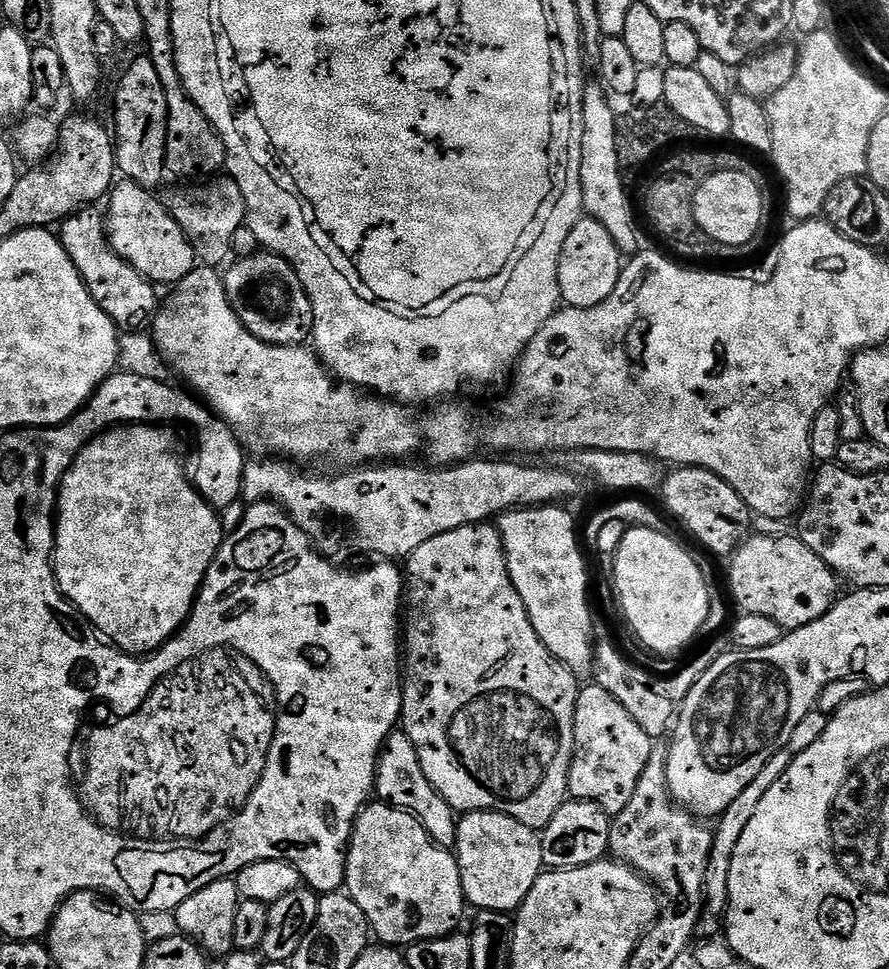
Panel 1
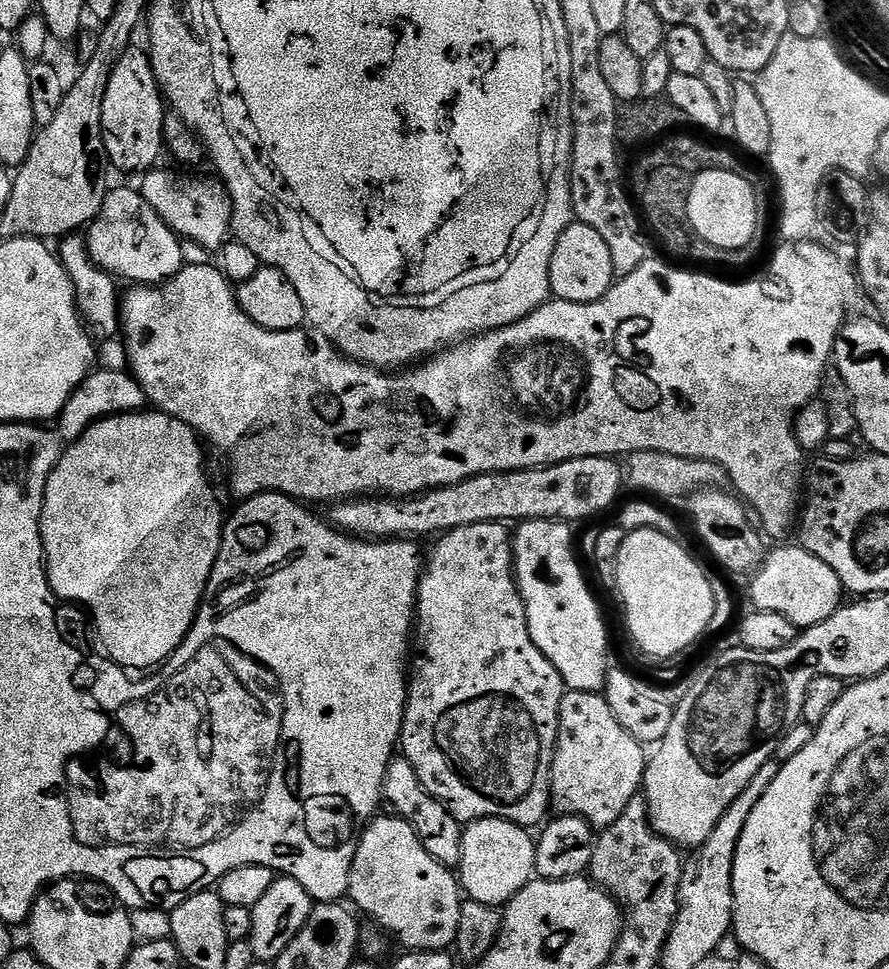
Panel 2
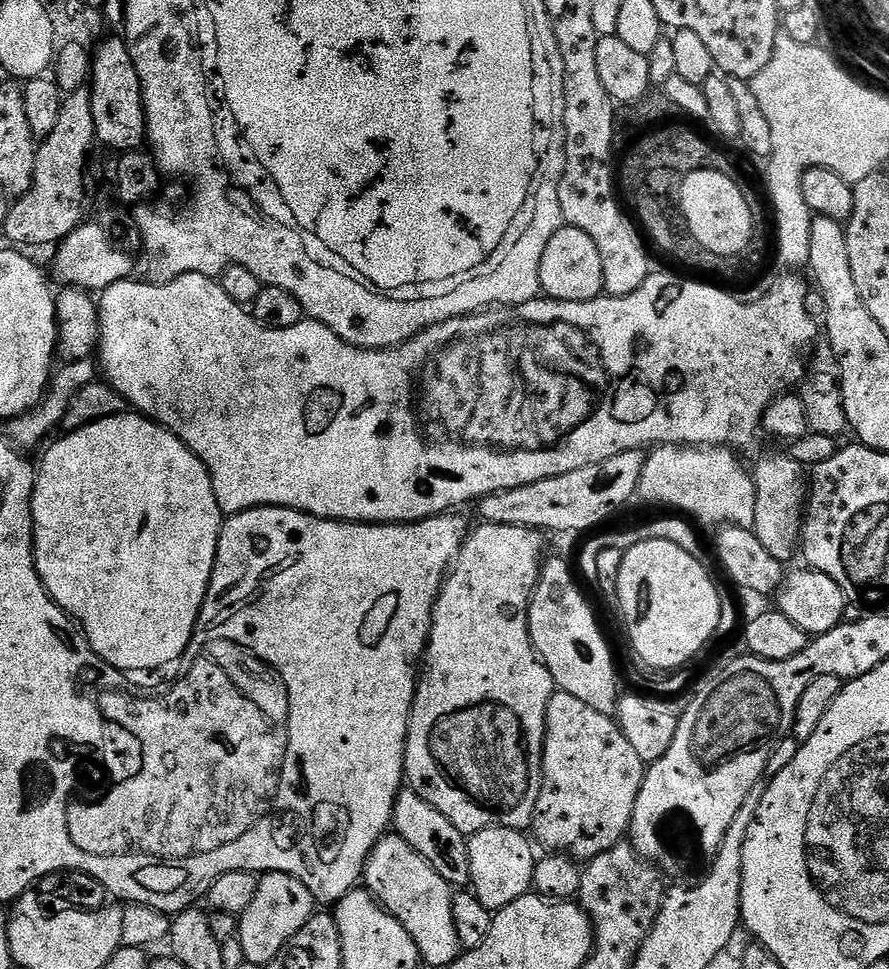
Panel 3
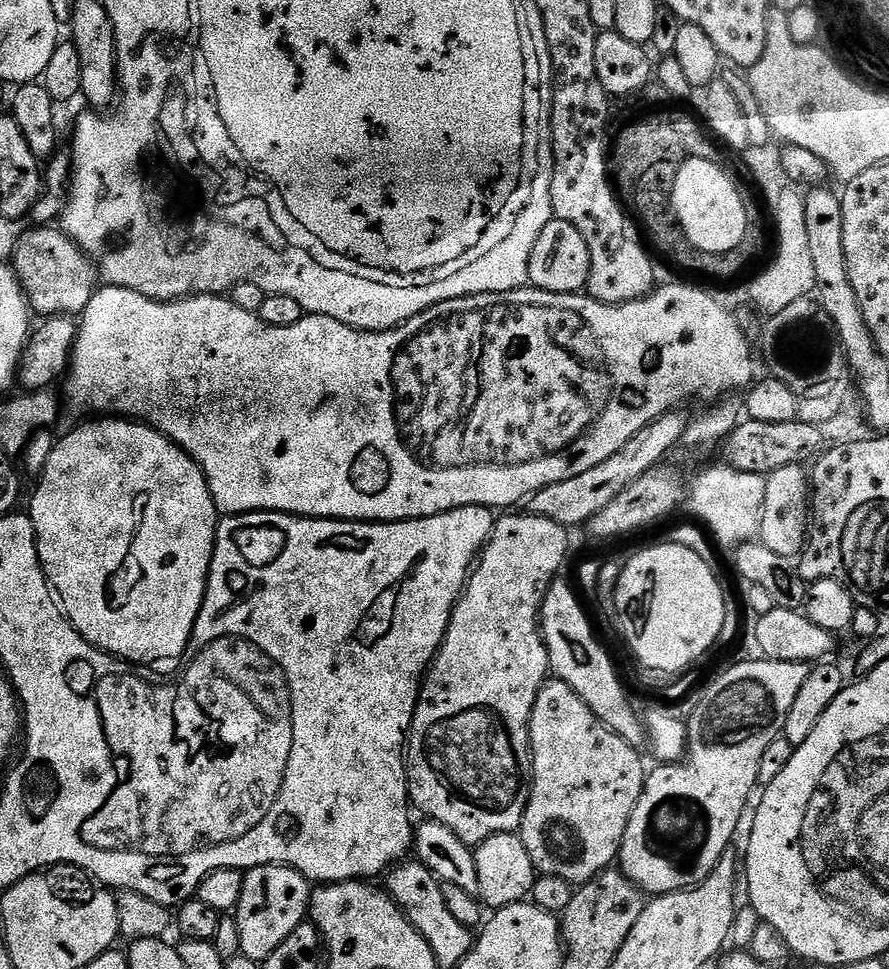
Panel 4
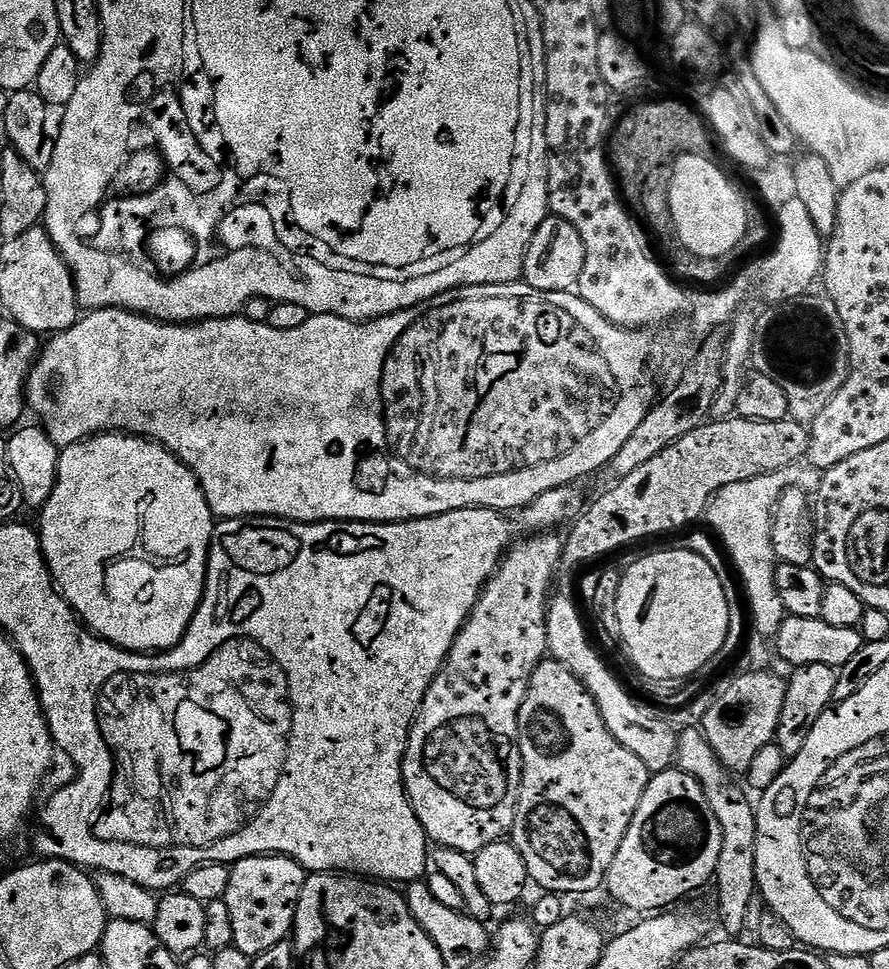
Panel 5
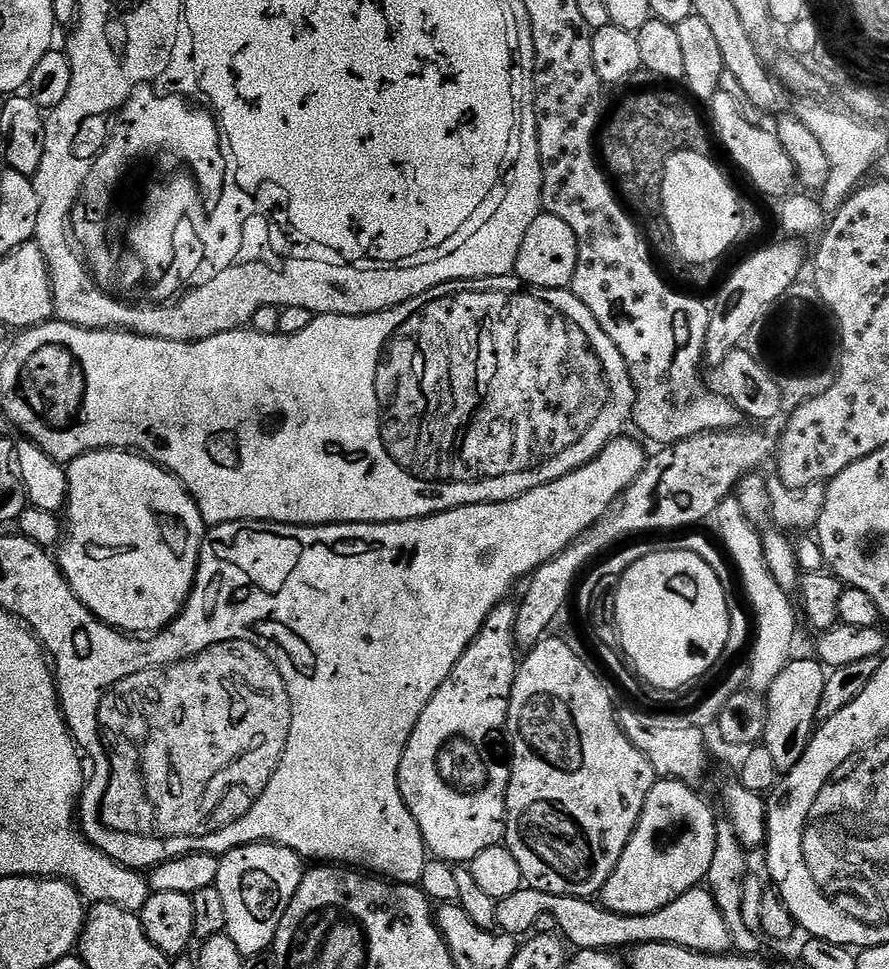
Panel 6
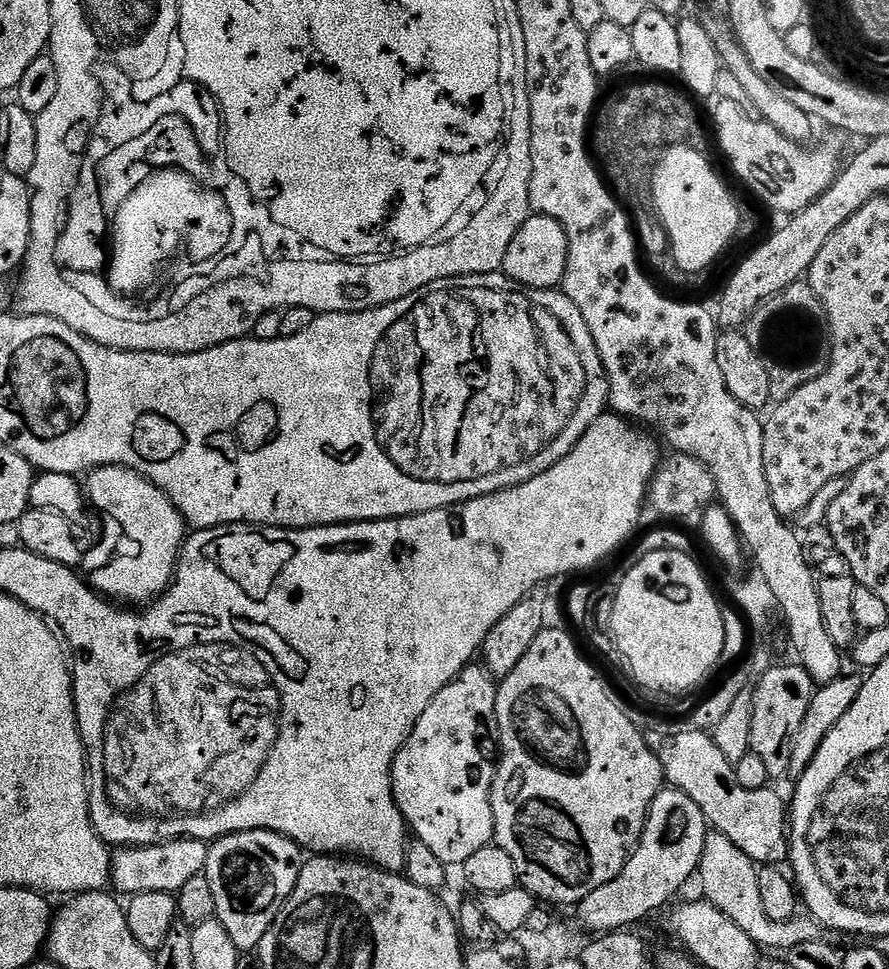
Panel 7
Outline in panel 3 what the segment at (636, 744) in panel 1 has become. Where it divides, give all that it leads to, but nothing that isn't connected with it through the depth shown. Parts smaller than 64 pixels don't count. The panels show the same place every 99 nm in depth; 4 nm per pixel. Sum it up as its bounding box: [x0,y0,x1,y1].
[531,690,645,862]

